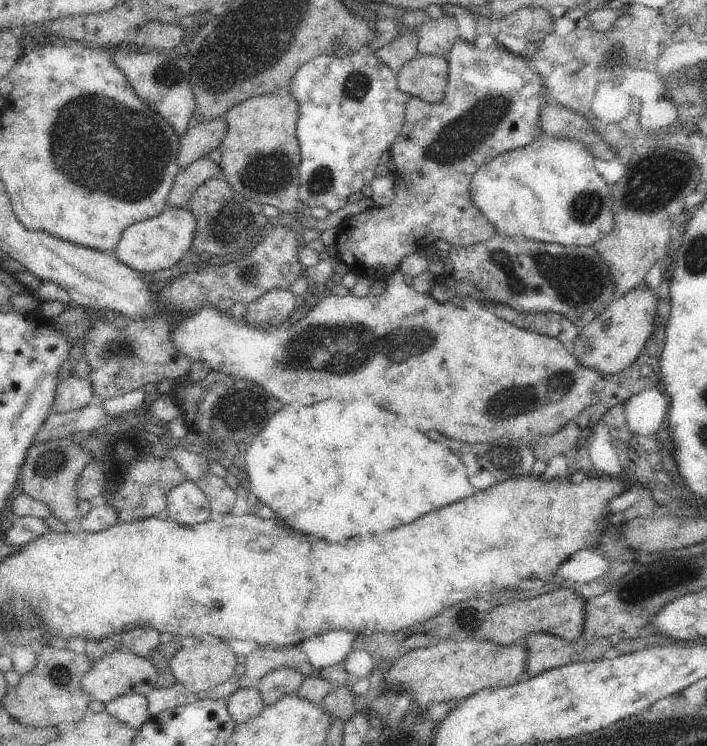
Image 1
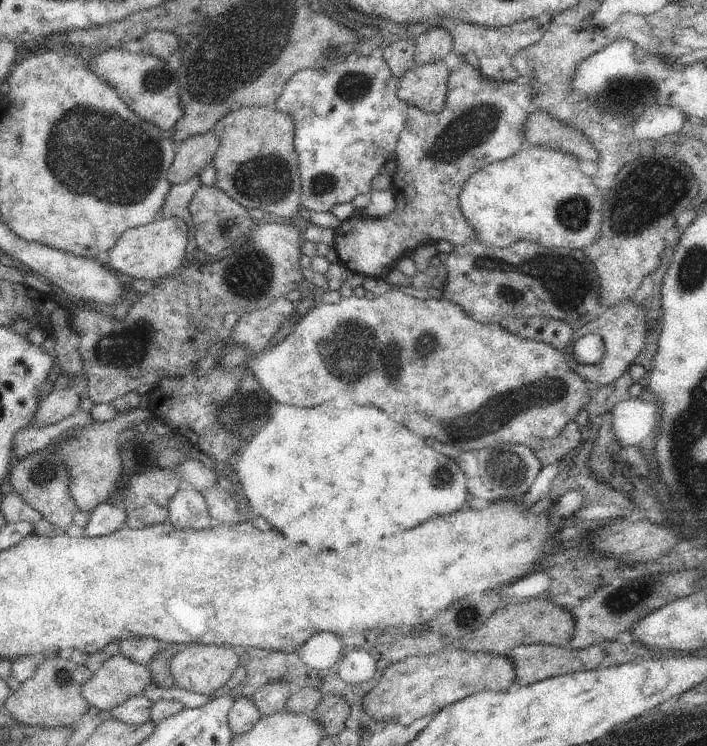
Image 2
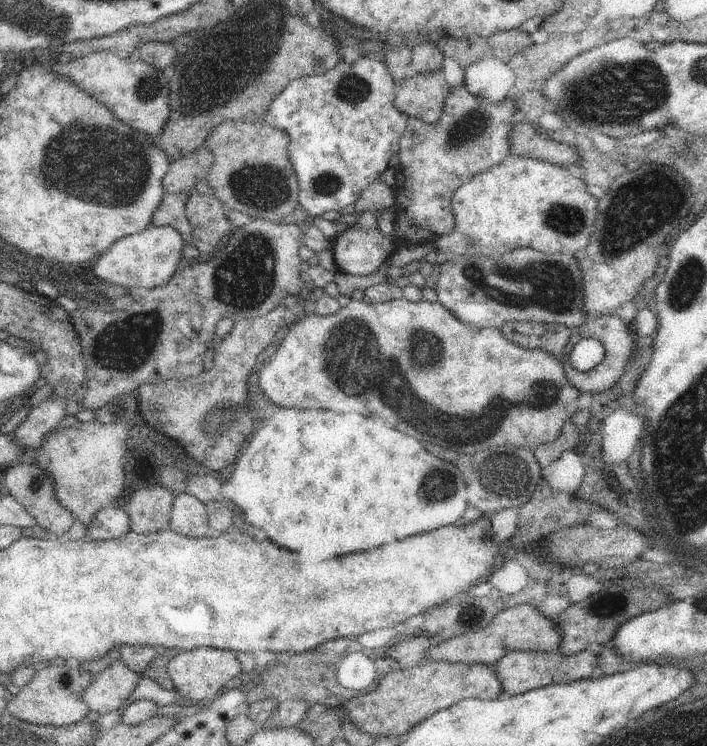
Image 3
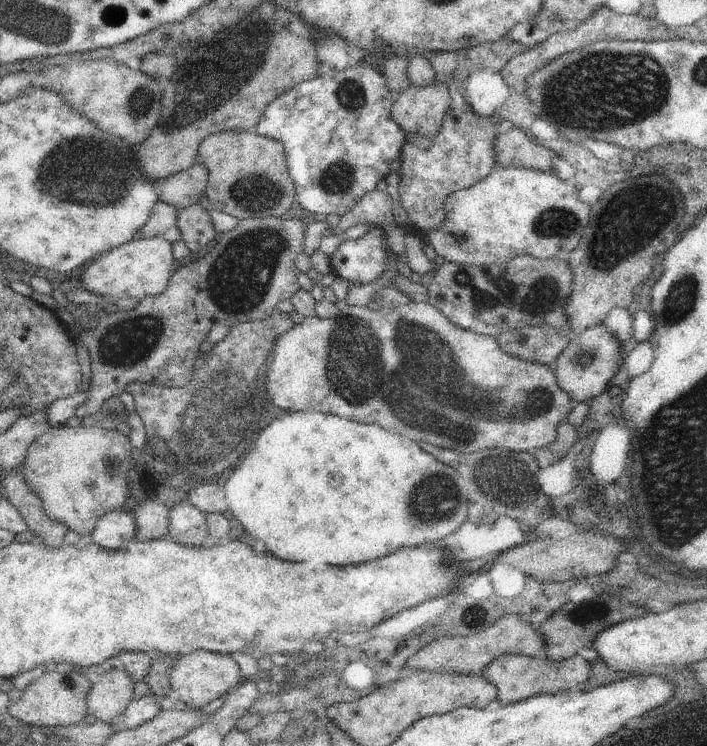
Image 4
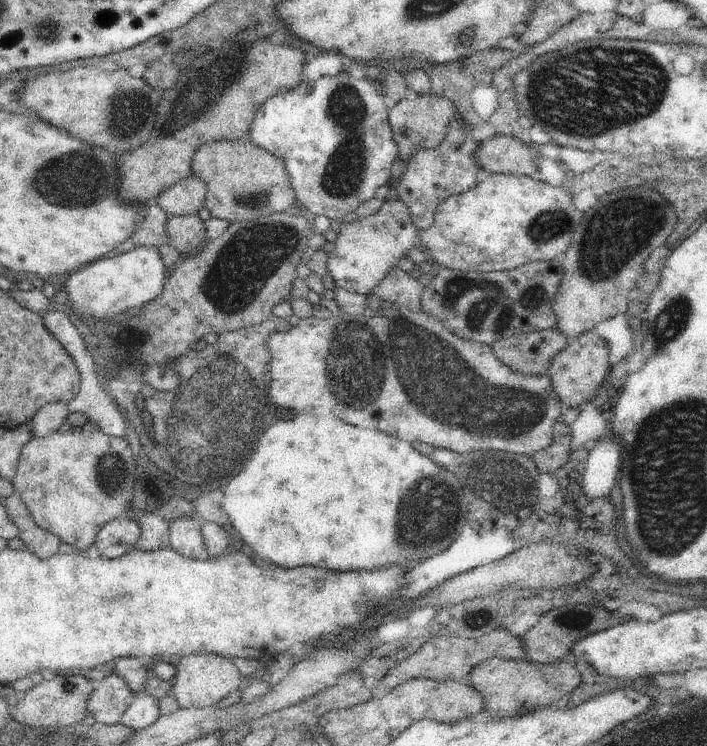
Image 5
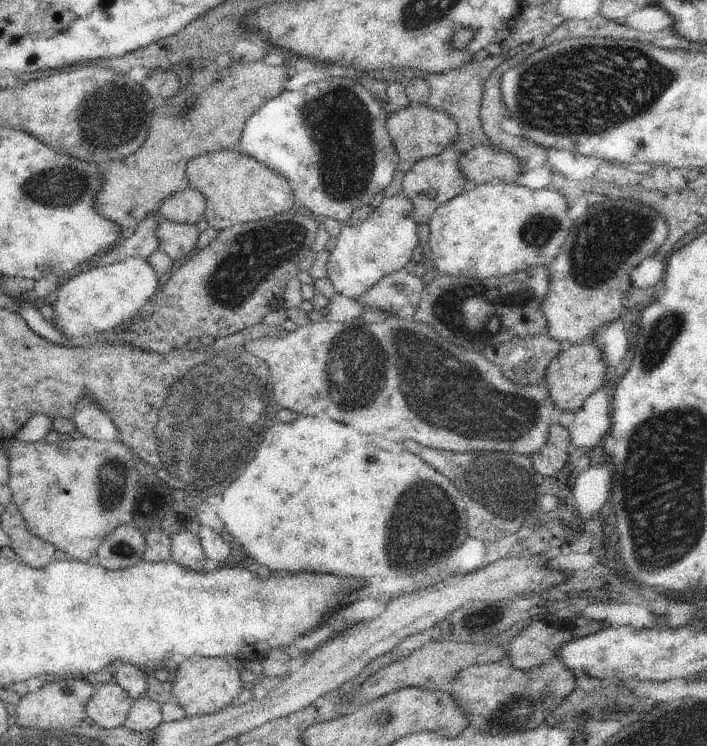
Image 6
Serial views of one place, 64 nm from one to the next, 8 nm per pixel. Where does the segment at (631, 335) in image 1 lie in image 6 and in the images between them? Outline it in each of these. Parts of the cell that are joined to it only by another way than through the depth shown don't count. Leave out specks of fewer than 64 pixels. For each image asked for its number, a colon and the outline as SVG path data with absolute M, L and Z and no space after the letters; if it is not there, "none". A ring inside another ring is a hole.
2: M633 298L627 300L627 302L619 302L615 306L611 306L609 310L605 310L603 314L599 314L595 320L591 320L589 324L585 324L583 328L579 328L571 338L569 338L569 344L567 348L563 350L563 356L567 358L569 362L569 368L573 372L577 372L579 376L583 376L587 380L587 384L591 388L599 388L599 386L609 386L609 384L615 384L613 380L617 380L623 370L635 360L635 356L639 354L639 350L643 348L643 340L647 336L645 328L647 328L647 306L643 304L633 304ZM589 334L595 334L601 338L603 342L603 348L605 348L605 354L601 356L601 360L597 364L589 364L589 366L583 366L581 362L575 360L575 354L573 354L573 346L577 344L579 338L583 336L589 336Z
3: M613 312L613 314L609 314L609 316L601 316L601 318L597 318L597 320L591 320L591 322L587 322L587 324L579 326L575 332L571 332L571 338L569 338L567 346L563 348L563 352L561 352L559 356L561 356L561 364L563 364L563 370L565 370L567 380L569 380L577 390L581 390L581 394L583 394L583 392L597 394L597 392L601 392L601 390L607 390L607 388L623 374L623 370L629 370L631 358L633 358L633 354L637 352L637 334L635 334L633 324L635 324L635 322L625 324L625 320L623 320L623 318L617 318L617 314ZM583 338L595 338L595 340L599 340L601 346L603 346L603 350L605 350L605 356L603 356L603 360L601 360L595 368L585 370L585 372L579 372L579 370L573 368L573 364L571 364L571 350L573 350L573 346L575 346L579 340L583 340Z
4: M601 322L599 326L591 326L587 328L585 332L579 332L579 334L573 334L569 344L565 346L565 350L559 354L559 358L549 366L553 372L555 372L555 378L557 378L557 384L561 390L565 390L569 394L569 398L577 404L579 402L587 402L591 400L593 396L601 396L607 388L609 388L609 382L611 378L619 372L623 364L623 352L621 352L621 342L617 340L617 336L605 326L605 322ZM581 352L593 352L595 354L595 360L589 364L589 366L581 366L577 362L579 354Z
5: M597 330L581 334L575 342L569 342L551 362L551 366L545 370L547 376L553 382L553 390L563 402L563 408L579 408L589 398L597 396L605 388L605 378L609 374L609 344L603 336L599 336Z
6: M591 334L581 344L573 344L565 352L559 352L549 362L549 368L543 376L543 382L551 392L551 400L557 406L557 412L563 412L563 410L577 412L587 402L587 398L593 396L601 388L603 374L605 374L603 352L593 344L593 334Z

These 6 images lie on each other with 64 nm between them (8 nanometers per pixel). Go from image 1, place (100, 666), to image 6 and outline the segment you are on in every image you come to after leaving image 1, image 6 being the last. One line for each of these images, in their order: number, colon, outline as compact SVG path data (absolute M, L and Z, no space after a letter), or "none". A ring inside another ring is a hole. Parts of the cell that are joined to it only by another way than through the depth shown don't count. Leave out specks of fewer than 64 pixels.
2: M115 654L107 662L93 668L93 676L83 684L81 696L99 710L111 712L131 696L145 694L153 676L147 666L137 664L123 654Z
3: M115 660L93 676L93 682L83 692L83 702L87 704L87 708L99 714L119 710L133 694L141 678L143 674L139 676L137 672L129 670L121 660Z
4: M111 668L93 680L93 686L85 698L87 712L95 714L99 722L111 722L113 716L121 716L133 698L133 680L121 668Z
5: M109 672L95 680L95 690L91 692L85 710L95 718L95 722L115 726L133 700L135 694L129 684L125 684L123 676Z
6: M107 676L105 680L101 680L101 686L95 688L85 708L85 714L97 726L105 730L115 730L123 726L129 710L133 708L133 700L125 694L125 690L117 684L113 676Z

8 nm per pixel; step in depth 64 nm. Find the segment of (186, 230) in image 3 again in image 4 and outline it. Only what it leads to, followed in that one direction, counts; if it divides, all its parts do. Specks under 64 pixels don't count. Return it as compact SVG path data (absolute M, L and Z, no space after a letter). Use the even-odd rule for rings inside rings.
M157 202L151 210L151 216L149 220L143 224L141 232L135 236L135 238L143 238L143 240L149 240L149 238L167 238L171 242L177 242L177 240L183 240L183 234L177 226L179 222L179 208L167 204L167 202Z

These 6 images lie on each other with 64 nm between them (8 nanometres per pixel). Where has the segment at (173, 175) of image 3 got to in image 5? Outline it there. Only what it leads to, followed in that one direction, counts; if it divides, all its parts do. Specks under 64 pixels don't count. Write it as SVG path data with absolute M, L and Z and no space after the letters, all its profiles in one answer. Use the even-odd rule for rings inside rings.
M191 172L187 178L179 180L177 184L161 192L155 204L165 208L171 218L187 216L187 214L197 214L199 206L205 204L205 194L207 194L207 182Z

